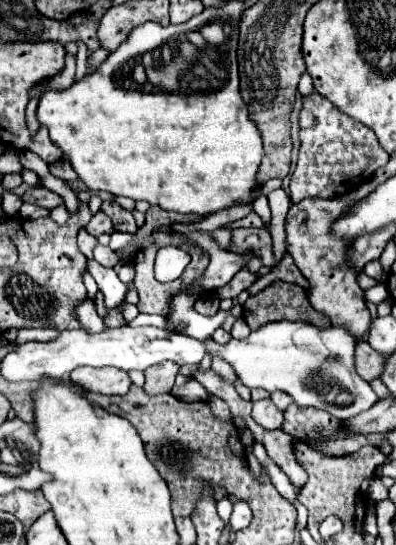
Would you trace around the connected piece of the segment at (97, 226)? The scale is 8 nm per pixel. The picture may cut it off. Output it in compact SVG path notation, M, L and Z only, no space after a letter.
M97 212L93 218L91 218L91 222L85 226L85 230L87 230L87 234L91 234L91 236L101 236L101 234L111 234L113 232L113 224L111 224L111 220L109 220L109 216L107 214L103 214L103 212Z

